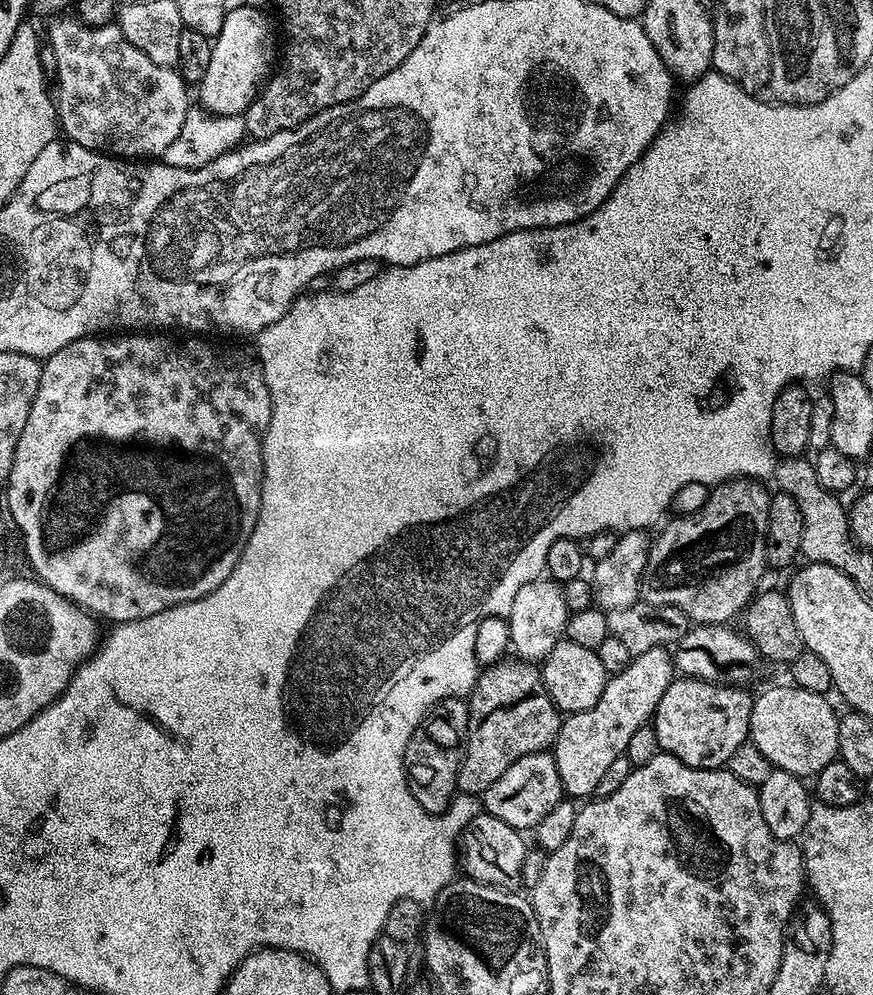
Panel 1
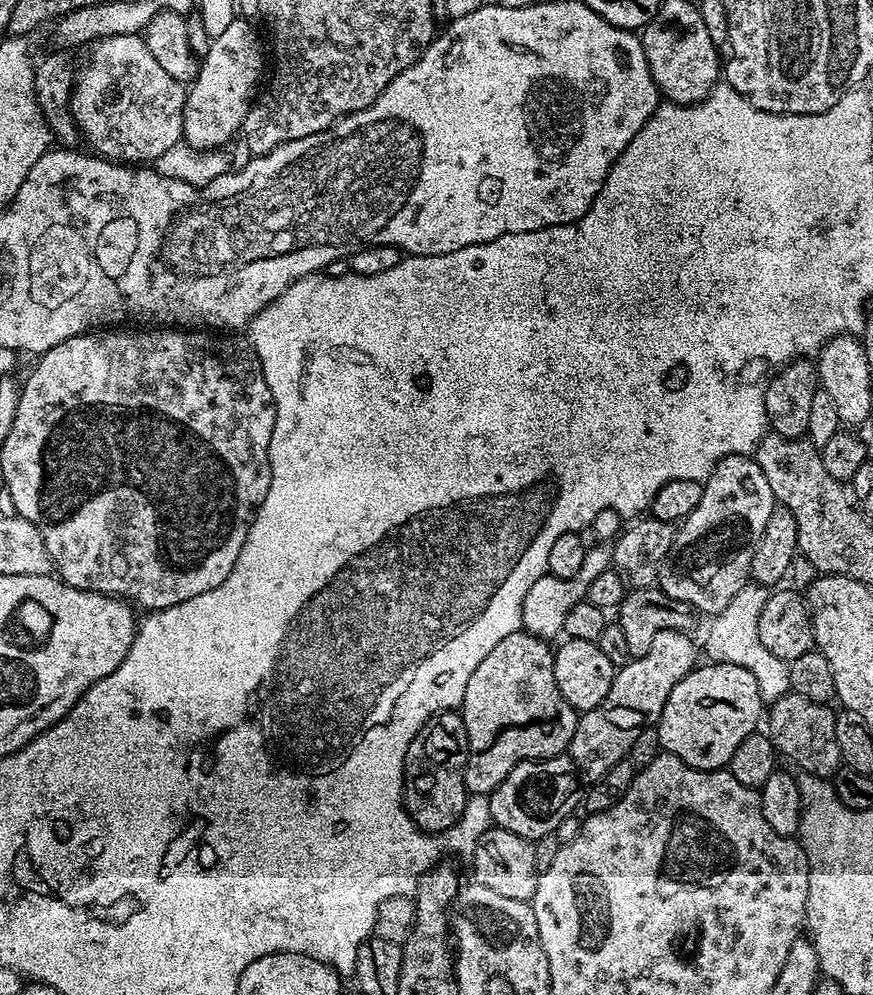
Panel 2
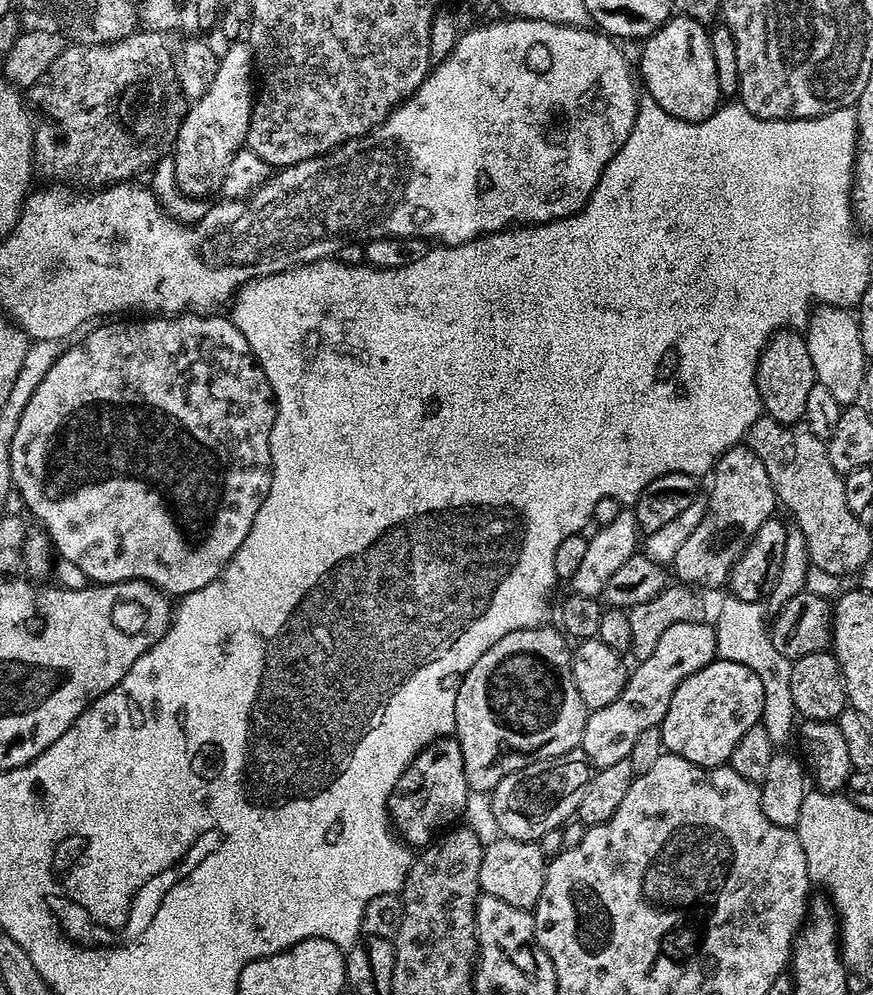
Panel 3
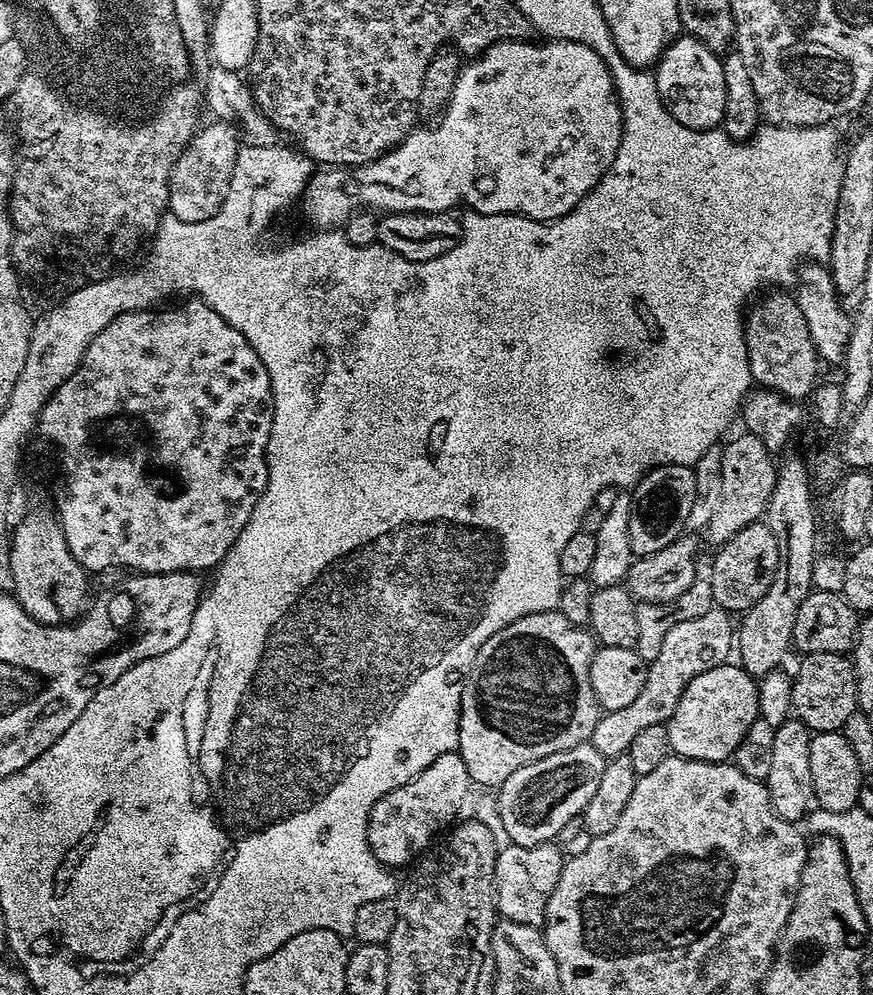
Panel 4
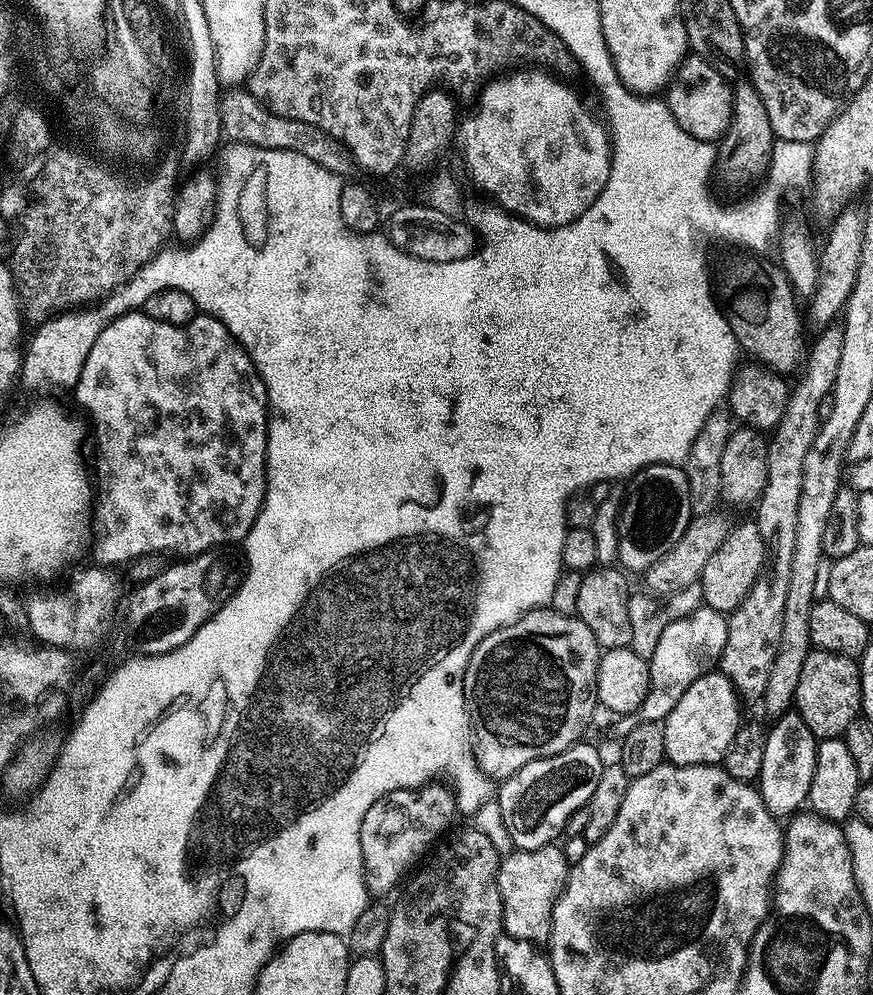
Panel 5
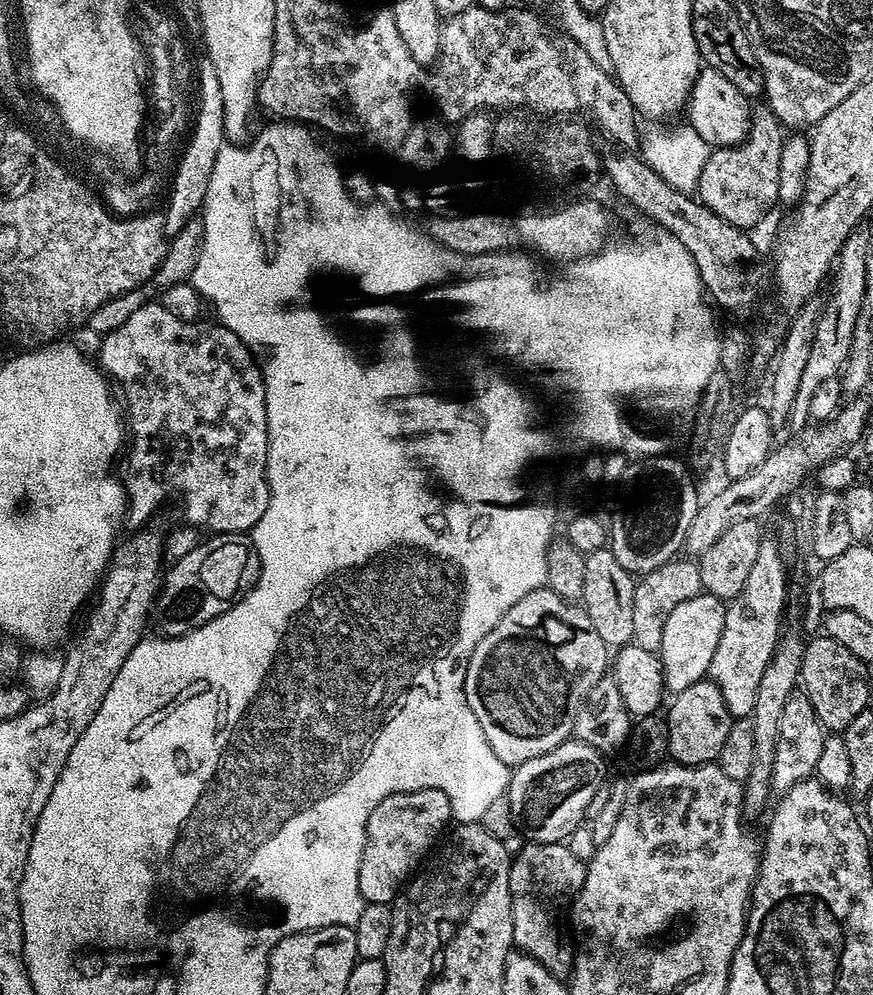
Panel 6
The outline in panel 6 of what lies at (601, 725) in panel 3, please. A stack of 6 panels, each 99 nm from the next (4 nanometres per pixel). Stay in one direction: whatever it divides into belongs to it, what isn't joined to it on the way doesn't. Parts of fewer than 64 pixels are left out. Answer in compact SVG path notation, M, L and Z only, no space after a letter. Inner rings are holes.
M707 594L686 598L686 602L681 602L671 612L670 618L666 618L658 655L664 671L664 687L669 693L686 690L686 686L694 686L694 682L707 677L710 662L714 659L714 650L718 650L718 638L722 638L722 626L725 622L725 601Z

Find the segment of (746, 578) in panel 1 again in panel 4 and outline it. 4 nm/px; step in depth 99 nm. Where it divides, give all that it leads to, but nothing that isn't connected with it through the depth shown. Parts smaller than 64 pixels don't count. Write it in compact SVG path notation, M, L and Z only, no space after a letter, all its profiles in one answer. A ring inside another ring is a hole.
M741 431L739 435L723 445L724 453L720 459L722 492L718 507L714 509L708 527L702 533L703 539L708 539L712 546L724 544L734 538L738 530L757 523L763 517L774 490L776 464L773 455L766 450L766 446L762 446L762 442L758 442L758 438L754 438L754 434Z

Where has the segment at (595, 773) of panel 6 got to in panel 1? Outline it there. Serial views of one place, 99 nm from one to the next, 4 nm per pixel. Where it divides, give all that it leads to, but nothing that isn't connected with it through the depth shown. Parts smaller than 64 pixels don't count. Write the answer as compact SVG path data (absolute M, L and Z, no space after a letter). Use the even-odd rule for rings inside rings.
M551 751L531 752L518 758L518 762L514 762L514 766L510 766L506 774L494 782L494 786L482 793L482 808L494 818L502 818L506 826L534 830L538 822L542 822L542 818L546 818L546 814L550 814L550 810L554 810L554 806L558 806L565 796L562 778L558 778L558 766Z

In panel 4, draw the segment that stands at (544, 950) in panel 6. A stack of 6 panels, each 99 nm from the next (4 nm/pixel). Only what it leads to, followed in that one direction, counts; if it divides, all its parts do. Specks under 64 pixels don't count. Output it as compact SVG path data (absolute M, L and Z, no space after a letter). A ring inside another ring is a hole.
M509 843L496 853L494 881L494 903L501 917L510 922L529 924L540 928L546 914L546 902L558 886L558 878L564 869L565 855L555 843L522 846Z

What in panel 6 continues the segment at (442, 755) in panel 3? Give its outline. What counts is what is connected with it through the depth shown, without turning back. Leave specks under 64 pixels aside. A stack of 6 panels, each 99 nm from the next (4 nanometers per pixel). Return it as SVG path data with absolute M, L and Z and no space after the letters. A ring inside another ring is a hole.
M427 788L382 798L382 802L378 802L370 814L370 822L366 822L362 862L358 866L358 886L364 901L370 904L392 904L401 895L409 877L417 871L416 863L429 855L428 847L436 839L441 839L451 820L450 798L446 798L442 790Z

